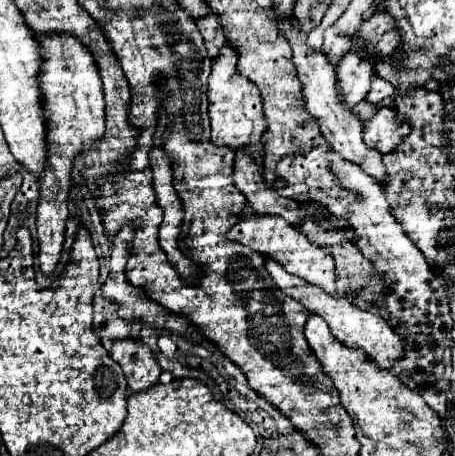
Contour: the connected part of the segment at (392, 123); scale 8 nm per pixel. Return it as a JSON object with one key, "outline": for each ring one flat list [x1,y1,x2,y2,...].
{"outline":[[379,108,377,114,363,126,363,140,379,154,387,154,395,150,409,132,411,124,401,122,393,108]]}

